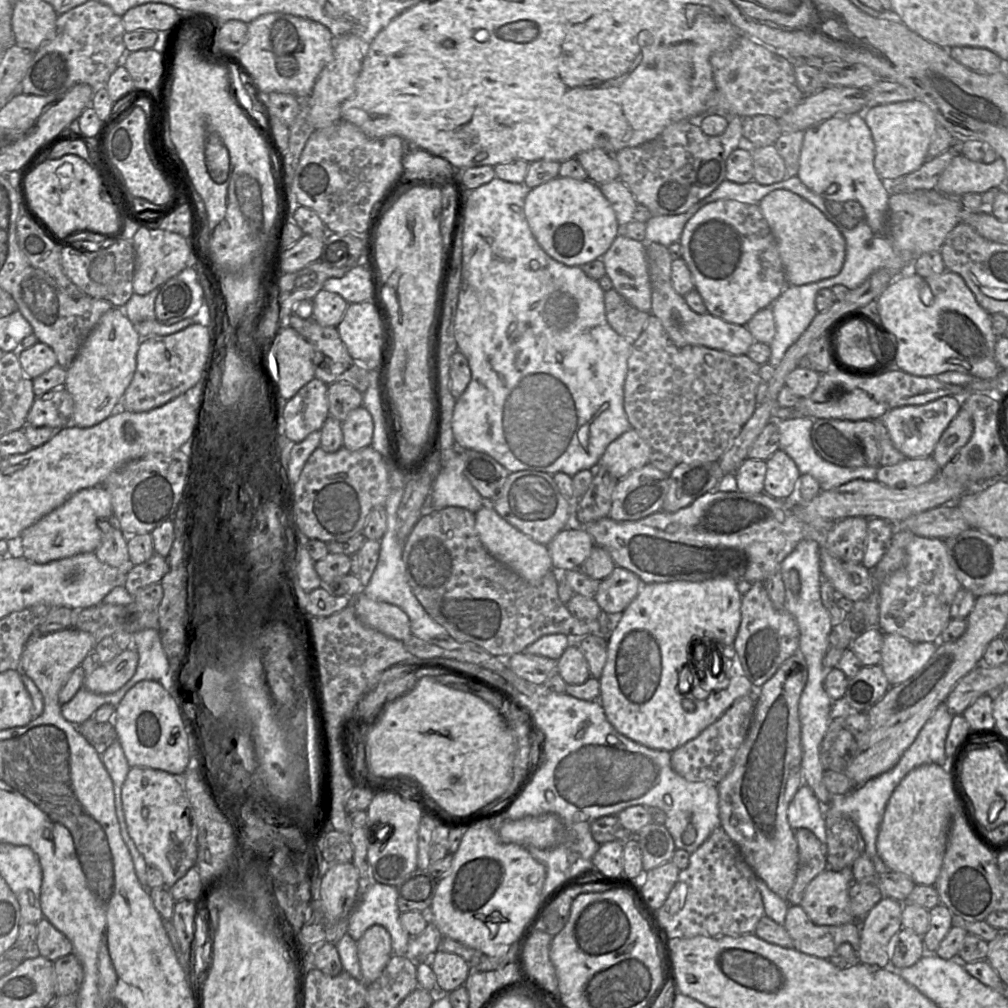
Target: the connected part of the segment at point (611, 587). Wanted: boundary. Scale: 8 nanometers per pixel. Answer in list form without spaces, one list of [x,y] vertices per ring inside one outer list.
[[[615,565],[612,573],[601,581],[594,600],[607,614],[621,614],[642,586],[643,583],[636,574]]]

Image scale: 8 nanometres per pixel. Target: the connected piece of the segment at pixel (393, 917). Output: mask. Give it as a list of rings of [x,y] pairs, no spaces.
[[[364,883],[360,899],[348,916],[347,933],[357,942],[367,928],[382,925],[390,934],[393,954],[405,955],[410,935],[400,922],[397,897],[394,885]]]

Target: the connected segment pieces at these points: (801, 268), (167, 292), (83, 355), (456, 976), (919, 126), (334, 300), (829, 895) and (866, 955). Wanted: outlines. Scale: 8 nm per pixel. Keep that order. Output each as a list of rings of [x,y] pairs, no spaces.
[[[783,189],[770,192],[759,208],[777,241],[787,285],[805,285],[835,277],[843,267],[846,242],[839,229],[801,196]]]
[[[177,277],[170,278],[159,287],[155,299],[154,312],[156,320],[164,322],[182,315],[191,302],[188,286]]]
[[[112,307],[101,316],[96,326],[83,341],[73,362],[66,369],[64,387],[71,394],[74,401],[72,425],[88,428],[111,416],[112,409],[122,399],[134,376],[136,354],[141,339],[135,330],[135,326],[127,318],[122,308]]]
[[[439,949],[430,958],[430,965],[441,992],[451,992],[463,986],[470,967],[461,956]]]
[[[913,99],[889,104],[871,105],[863,112],[874,145],[874,167],[879,177],[889,183],[919,169],[928,159],[928,149],[938,122],[932,110],[920,100]]]
[[[320,290],[313,301],[312,317],[318,324],[326,327],[337,327],[341,322],[349,303],[340,295]]]
[[[827,868],[808,884],[800,906],[818,926],[838,926],[855,922],[850,910],[848,881],[840,871]]]
[[[883,897],[861,920],[860,963],[891,967],[891,946],[902,927],[904,903]]]

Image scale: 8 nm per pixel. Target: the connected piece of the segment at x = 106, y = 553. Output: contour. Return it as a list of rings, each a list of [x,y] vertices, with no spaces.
[[[113,517],[100,519],[98,526],[102,532],[102,542],[95,551],[98,559],[109,566],[119,568],[122,572],[129,572],[134,566],[129,558],[127,538]]]

